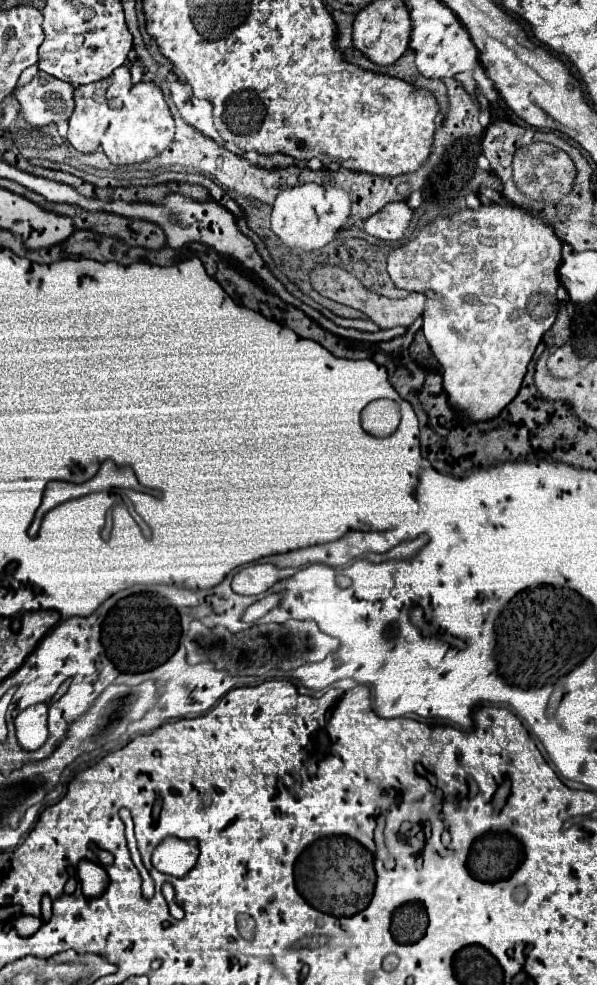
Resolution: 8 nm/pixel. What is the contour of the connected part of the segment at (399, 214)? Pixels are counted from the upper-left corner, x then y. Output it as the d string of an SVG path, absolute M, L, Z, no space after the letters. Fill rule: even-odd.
M390 202L364 222L364 232L380 240L394 242L406 234L410 220L412 210L408 208L406 202Z

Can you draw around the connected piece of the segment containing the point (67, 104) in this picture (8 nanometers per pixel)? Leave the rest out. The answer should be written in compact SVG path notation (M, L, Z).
M38 72L34 80L18 88L14 96L30 126L48 126L68 120L74 110L74 86L46 72Z

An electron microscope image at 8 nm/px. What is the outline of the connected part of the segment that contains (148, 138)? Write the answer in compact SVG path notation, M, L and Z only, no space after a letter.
M140 82L136 86L132 84L132 90L122 96L122 104L118 104L110 118L110 124L106 126L106 132L100 136L100 147L112 164L128 166L158 156L172 144L172 140L174 118L168 104L164 102L160 88L152 82Z

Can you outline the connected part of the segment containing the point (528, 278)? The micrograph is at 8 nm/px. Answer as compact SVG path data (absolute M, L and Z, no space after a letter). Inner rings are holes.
M482 204L480 210L462 210L456 212L450 218L438 218L432 224L428 224L426 228L422 228L418 232L418 236L414 240L410 240L408 244L396 248L390 256L388 256L388 274L394 280L394 284L398 288L408 288L410 292L422 292L428 296L426 300L426 308L424 308L424 324L422 324L422 332L436 356L436 360L442 364L444 372L444 390L448 394L448 402L450 406L456 410L456 416L460 418L460 422L464 424L472 424L472 422L486 422L496 418L520 392L524 376L526 376L526 368L530 358L534 356L536 346L540 344L544 332L554 324L556 316L558 316L558 300L556 300L556 290L558 290L558 266L560 266L560 248L562 242L556 238L554 230L550 226L546 226L544 222L540 222L540 218L536 218L532 212L520 208L520 206L500 206L500 204Z

